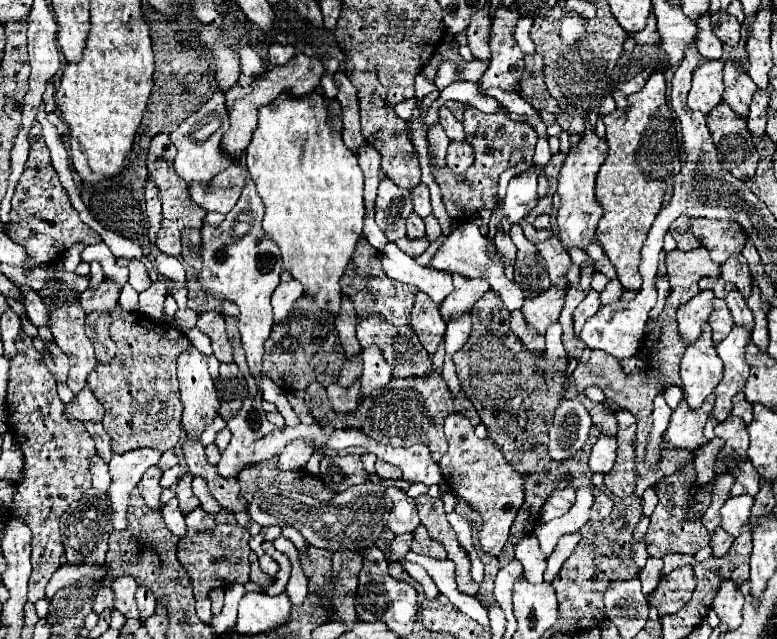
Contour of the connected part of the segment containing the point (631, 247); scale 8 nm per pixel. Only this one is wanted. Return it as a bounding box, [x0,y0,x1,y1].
[596,73,680,291]

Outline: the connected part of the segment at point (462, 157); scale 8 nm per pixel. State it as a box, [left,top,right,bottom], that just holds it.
[446,141,474,173]

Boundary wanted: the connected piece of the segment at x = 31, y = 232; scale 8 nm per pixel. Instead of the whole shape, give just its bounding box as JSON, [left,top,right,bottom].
[6,121,100,267]

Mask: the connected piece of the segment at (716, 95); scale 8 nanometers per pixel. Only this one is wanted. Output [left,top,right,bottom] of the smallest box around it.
[688,61,722,113]

